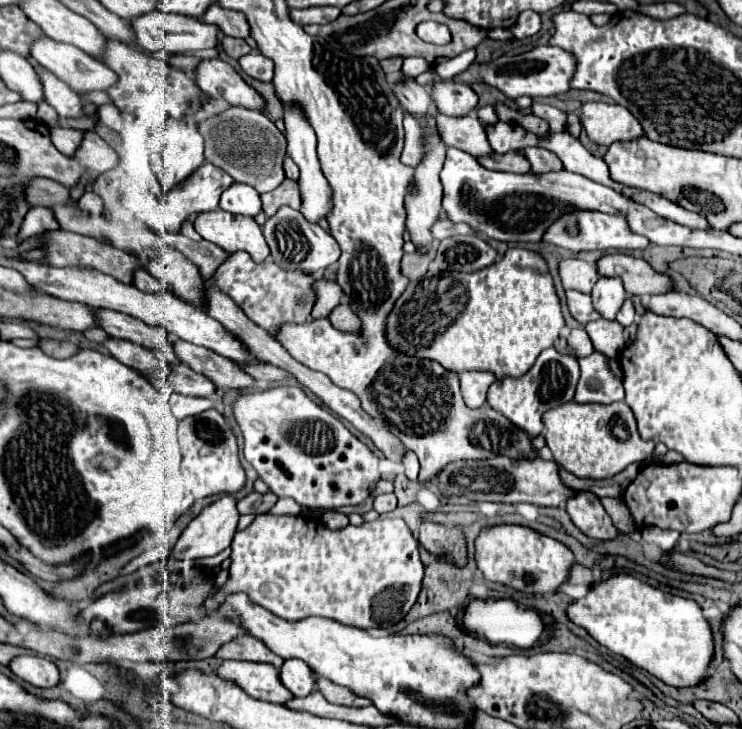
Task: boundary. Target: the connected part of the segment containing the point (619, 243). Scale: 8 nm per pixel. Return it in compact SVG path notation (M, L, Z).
M572 210L562 214L548 226L542 242L572 250L572 252L590 252L590 250L644 250L650 246L648 238L632 234L628 222L618 214L596 214L596 210Z

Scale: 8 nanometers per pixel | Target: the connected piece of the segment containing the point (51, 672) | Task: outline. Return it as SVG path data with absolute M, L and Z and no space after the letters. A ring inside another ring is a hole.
M28 654L16 656L10 662L10 670L24 682L30 682L38 688L50 688L60 682L56 664L42 656L28 656Z

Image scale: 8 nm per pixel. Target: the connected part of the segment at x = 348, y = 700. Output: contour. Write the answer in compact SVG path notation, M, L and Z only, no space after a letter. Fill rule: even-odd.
M318 678L316 680L318 690L324 694L324 698L332 704L344 704L344 706L370 706L368 698L360 698L356 694L352 694L346 686L336 686L334 682L328 682L326 678Z

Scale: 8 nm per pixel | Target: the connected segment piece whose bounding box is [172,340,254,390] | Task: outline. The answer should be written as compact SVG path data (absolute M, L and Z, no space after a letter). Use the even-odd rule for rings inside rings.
M174 340L172 348L174 348L174 352L182 364L192 368L194 372L204 374L218 388L242 390L242 388L250 388L254 384L254 380L246 372L242 372L232 360L222 358L208 348L194 346L190 342L180 342L180 340Z

